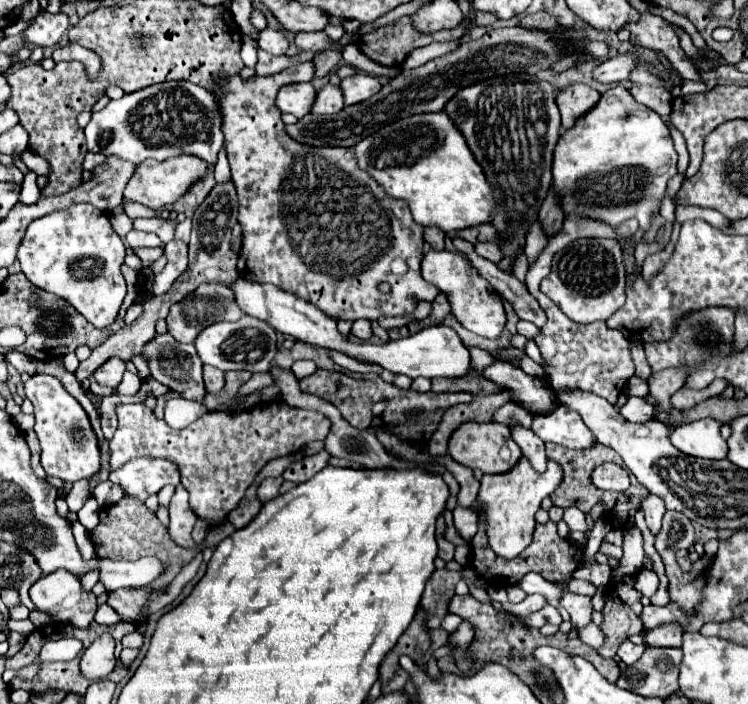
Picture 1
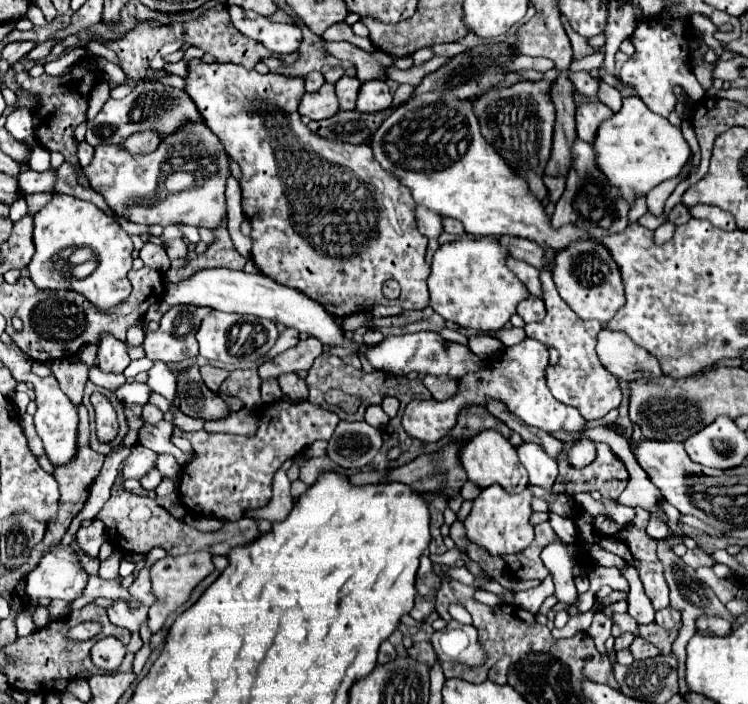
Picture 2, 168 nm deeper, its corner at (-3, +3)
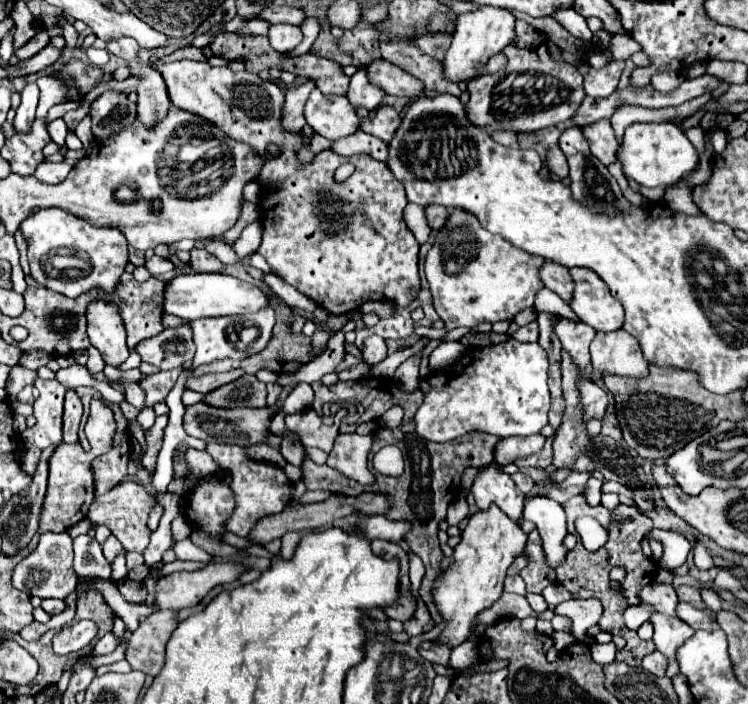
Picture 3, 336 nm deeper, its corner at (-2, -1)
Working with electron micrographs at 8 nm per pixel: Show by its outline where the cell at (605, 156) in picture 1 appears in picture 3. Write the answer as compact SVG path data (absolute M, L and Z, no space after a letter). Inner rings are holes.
M632 124L626 128L622 144L616 150L616 160L622 164L622 172L628 180L646 188L676 184L682 176L694 170L698 154L678 124Z

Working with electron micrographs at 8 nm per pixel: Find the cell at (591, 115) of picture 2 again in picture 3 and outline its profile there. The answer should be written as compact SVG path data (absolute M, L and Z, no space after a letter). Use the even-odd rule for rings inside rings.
M602 120L602 122L594 122L594 126L584 126L582 134L588 140L590 152L602 162L602 164L612 164L616 160L616 136L614 130L610 126L610 120Z

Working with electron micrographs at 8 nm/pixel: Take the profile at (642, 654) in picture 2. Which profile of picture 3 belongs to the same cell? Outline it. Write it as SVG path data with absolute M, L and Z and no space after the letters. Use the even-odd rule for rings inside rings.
M658 650L646 654L644 660L642 660L642 668L648 670L648 672L652 672L652 674L656 674L656 676L664 676L666 666L668 666L668 660Z

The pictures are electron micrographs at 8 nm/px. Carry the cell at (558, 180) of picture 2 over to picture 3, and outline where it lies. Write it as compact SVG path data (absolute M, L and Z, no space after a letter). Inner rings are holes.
M558 146L548 148L548 156L546 156L546 166L552 174L556 174L558 178L566 178L568 176L568 162L562 154L562 150Z

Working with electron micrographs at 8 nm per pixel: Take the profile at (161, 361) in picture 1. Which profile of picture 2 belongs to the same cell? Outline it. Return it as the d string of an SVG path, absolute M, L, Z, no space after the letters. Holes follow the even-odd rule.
M189 366L187 372L177 374L177 392L181 396L179 410L193 418L203 420L223 420L229 416L227 404L199 378L199 366Z

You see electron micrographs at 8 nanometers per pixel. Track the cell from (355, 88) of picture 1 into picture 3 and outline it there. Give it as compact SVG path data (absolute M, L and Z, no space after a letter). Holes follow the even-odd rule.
M380 104L376 110L374 110L374 116L368 116L368 118L362 118L360 120L360 128L366 130L368 134L374 134L378 136L380 140L388 142L390 136L394 134L394 130L398 128L400 124L400 112L396 112L392 106L386 106L386 104Z

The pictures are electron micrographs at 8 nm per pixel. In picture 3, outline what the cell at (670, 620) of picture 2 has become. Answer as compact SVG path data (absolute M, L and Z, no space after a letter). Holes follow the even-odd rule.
M650 584L642 590L642 594L638 594L638 598L642 598L642 602L652 604L656 608L656 612L666 614L666 616L676 616L676 606L678 606L678 598L672 586L660 586L660 584Z

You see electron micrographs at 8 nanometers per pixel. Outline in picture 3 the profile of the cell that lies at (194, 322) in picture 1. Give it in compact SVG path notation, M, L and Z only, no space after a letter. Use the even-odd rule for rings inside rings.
M182 322L178 328L166 328L158 338L138 342L138 354L144 362L154 364L160 370L180 368L194 358L194 342L190 334L190 322Z

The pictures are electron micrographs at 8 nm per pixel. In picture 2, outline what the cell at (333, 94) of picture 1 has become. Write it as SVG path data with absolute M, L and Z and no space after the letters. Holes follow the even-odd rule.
M347 74L335 84L341 110L353 110L355 108L359 88L361 88L361 80L357 76L347 76Z

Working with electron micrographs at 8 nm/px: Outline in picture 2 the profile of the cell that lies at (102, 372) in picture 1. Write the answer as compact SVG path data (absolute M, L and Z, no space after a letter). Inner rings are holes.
M111 334L99 336L99 362L97 362L97 366L103 372L121 374L129 366L129 362L131 362L131 358L127 354L125 342L117 340Z

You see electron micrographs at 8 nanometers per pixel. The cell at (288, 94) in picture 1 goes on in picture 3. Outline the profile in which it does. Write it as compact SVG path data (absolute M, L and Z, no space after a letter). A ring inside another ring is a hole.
M316 88L304 108L306 122L322 136L330 140L344 138L358 130L358 114L350 106L346 96L322 96Z

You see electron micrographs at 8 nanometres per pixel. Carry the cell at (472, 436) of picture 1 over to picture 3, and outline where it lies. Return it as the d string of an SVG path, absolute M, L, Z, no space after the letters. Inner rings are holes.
M496 462L478 468L472 494L480 510L486 510L492 502L496 502L510 518L518 520L522 516L524 496L518 492L510 474L506 474Z

